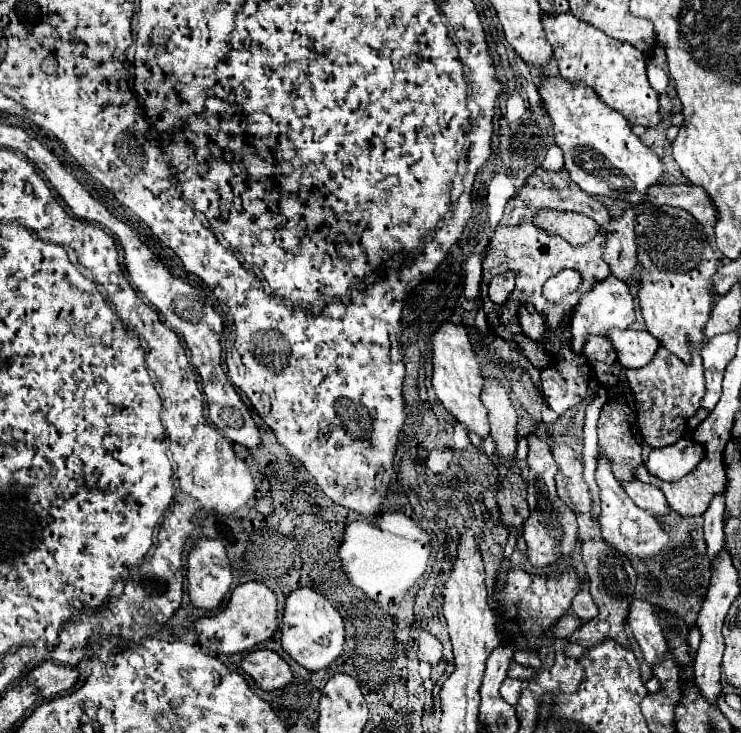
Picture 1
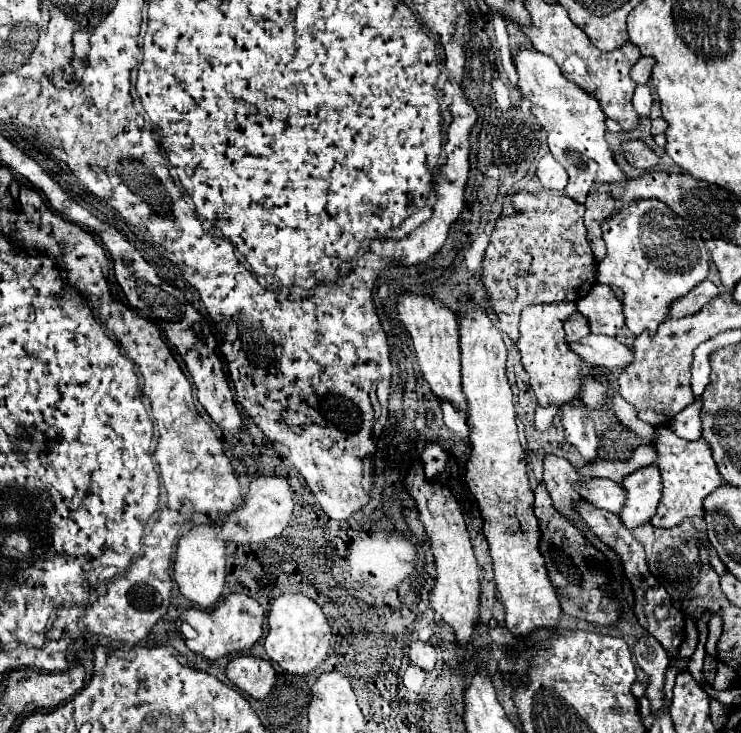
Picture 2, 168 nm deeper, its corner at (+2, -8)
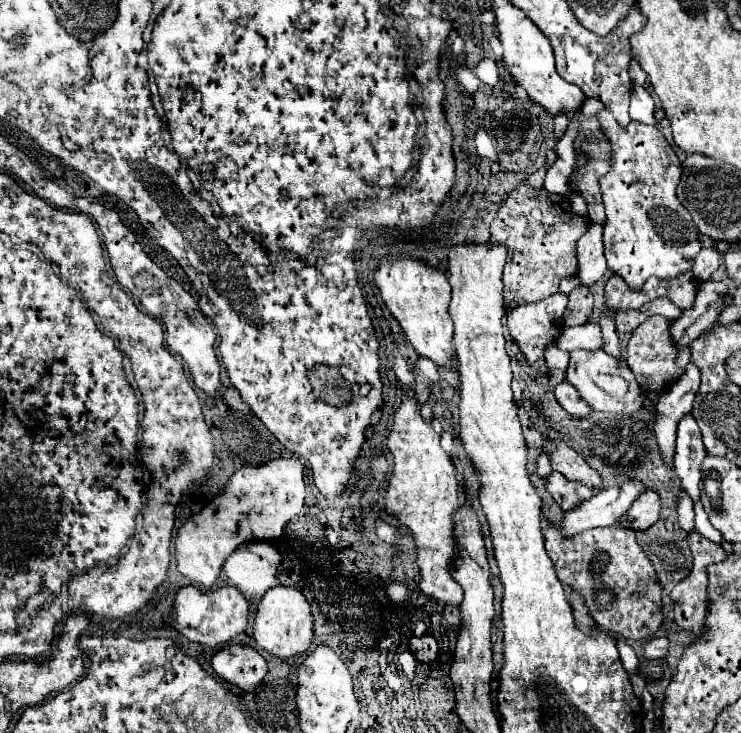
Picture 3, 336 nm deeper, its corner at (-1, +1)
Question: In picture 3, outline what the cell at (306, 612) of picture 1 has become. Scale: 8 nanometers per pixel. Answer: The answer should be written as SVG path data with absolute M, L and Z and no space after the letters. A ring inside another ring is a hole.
M288 586L270 588L262 596L256 608L252 630L254 630L252 638L256 640L256 644L274 656L288 658L306 652L314 636L314 618L310 614L310 604L306 602L304 594L300 594L296 588L288 588Z

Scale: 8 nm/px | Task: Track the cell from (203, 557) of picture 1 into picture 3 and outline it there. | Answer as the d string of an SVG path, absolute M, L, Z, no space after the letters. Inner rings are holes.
M278 458L262 466L244 466L234 472L224 488L198 514L194 514L176 536L178 570L200 584L212 588L224 560L246 542L278 540L284 526L300 514L306 502L306 484L298 458Z

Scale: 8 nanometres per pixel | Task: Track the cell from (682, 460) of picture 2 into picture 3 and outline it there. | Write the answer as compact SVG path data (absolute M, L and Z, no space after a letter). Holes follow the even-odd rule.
M642 492L628 512L620 518L620 526L630 530L646 530L660 516L660 498L654 492Z

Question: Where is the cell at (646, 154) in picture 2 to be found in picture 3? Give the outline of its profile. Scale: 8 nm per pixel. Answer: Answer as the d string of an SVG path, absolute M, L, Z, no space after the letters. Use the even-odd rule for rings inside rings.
M606 108L598 114L598 120L602 124L600 130L606 134L606 140L610 142L610 170L600 178L602 202L606 206L602 242L604 242L604 256L606 256L608 268L618 276L622 276L630 288L642 288L642 284L650 276L672 278L672 276L678 276L680 272L690 270L692 260L702 250L702 244L698 242L696 224L682 208L676 196L676 186L680 182L682 166L672 146L666 142L666 138L656 126L630 122L626 128L622 128L620 124L616 124L616 120Z

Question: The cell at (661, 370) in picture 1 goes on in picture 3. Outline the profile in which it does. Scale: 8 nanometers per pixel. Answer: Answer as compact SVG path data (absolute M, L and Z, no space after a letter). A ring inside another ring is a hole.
M654 316L642 322L634 332L628 342L628 358L626 364L634 372L636 380L640 382L640 388L644 392L664 392L668 384L672 384L684 370L674 364L678 348L672 344L670 332L668 332L670 322L664 320L664 316Z

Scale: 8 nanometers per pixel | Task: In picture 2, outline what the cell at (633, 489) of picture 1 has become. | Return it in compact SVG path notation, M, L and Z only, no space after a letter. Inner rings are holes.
M591 479L587 485L579 485L579 493L599 509L607 509L615 515L619 515L625 507L625 489L619 483L613 483L611 479Z

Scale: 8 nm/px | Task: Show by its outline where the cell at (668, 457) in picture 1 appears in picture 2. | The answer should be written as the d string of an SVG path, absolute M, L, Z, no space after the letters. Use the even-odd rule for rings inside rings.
M647 465L623 479L629 501L625 501L625 513L621 521L627 529L635 529L643 523L649 523L655 517L655 511L663 499L663 481L659 465Z

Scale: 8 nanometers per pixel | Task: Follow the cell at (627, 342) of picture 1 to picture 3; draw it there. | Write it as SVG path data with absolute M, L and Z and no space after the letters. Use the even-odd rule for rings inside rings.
M584 324L584 326L572 326L564 328L562 334L556 340L556 346L564 352L572 352L576 348L592 350L592 348L602 348L602 332L598 324Z

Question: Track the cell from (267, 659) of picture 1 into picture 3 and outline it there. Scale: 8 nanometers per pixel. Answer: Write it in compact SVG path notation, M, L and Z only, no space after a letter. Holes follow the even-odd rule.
M228 644L212 656L214 672L228 684L248 692L254 690L268 672L266 660L250 646Z

